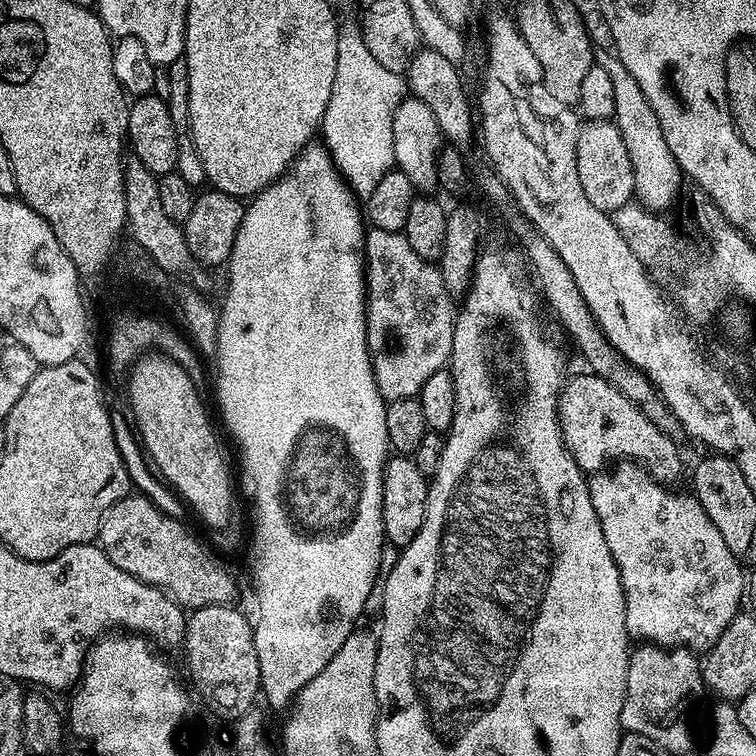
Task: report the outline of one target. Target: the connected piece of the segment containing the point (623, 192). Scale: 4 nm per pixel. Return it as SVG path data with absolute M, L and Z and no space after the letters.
M589 120L580 125L580 146L576 153L578 170L582 178L582 190L598 210L614 214L619 208L629 207L633 203L634 166L630 166L630 154L626 151L626 142L612 120Z

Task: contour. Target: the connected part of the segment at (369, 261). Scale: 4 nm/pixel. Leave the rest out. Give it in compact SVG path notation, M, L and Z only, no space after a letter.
M369 227L364 237L364 267L366 269L366 307L364 313L368 323L368 352L372 356L374 382L378 382L378 390L386 402L390 400L411 400L419 397L422 386L426 386L426 381L432 375L445 371L446 365L452 359L452 343L454 342L454 330L456 329L454 307L452 308L454 297L447 292L439 267L433 261L421 258L411 248L410 242L404 237L403 232L378 230L377 228Z

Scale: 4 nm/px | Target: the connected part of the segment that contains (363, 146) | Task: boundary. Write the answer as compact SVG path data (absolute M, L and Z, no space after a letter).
M341 19L338 30L338 66L334 70L334 90L326 106L322 125L322 143L331 154L357 201L367 202L378 182L393 171L394 110L406 96L406 80L401 73L386 70L366 50L359 23Z

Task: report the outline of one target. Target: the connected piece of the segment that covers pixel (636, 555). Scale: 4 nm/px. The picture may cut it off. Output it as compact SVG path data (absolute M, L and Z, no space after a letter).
M624 462L617 468L620 468L617 472L605 470L593 475L589 479L588 489L590 490L590 498L594 502L594 510L602 522L602 534L606 534L606 546L610 546L610 554L618 566L618 574L622 582L624 601L626 602L626 630L629 637L636 642L658 644L661 648L690 648L693 650L704 648L703 650L711 650L718 642L718 638L722 638L726 626L730 626L732 619L742 611L740 599L745 599L746 596L745 569L740 561L734 558L734 554L730 554L726 542L722 542L722 534L718 534L718 526L714 526L714 522L710 522L706 510L702 508L694 495L687 494L687 496L683 496L680 492L672 492L676 490L659 484L644 467L637 466L635 463Z

